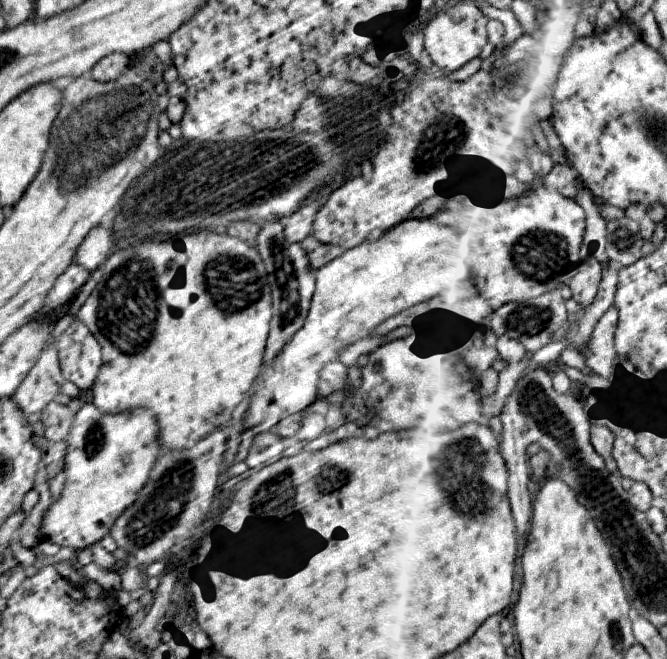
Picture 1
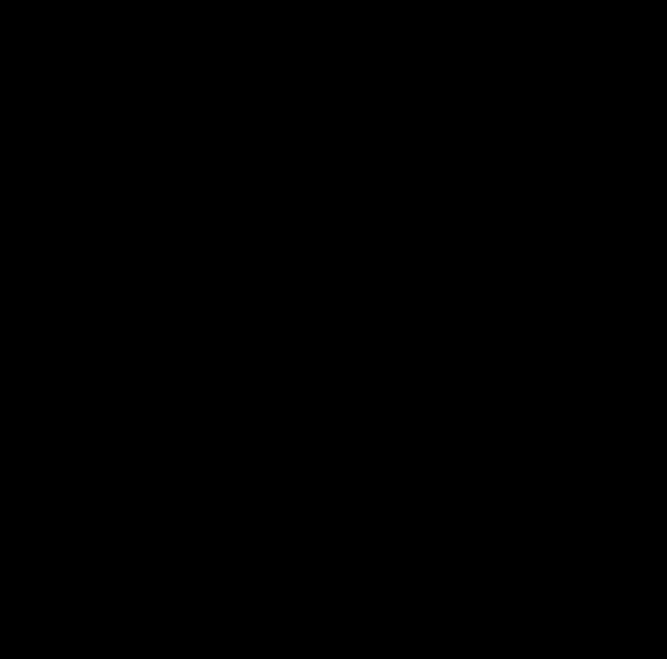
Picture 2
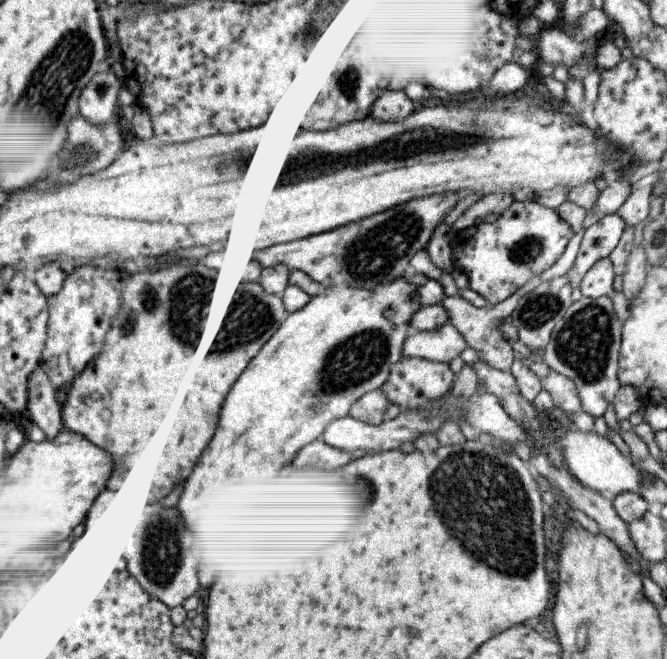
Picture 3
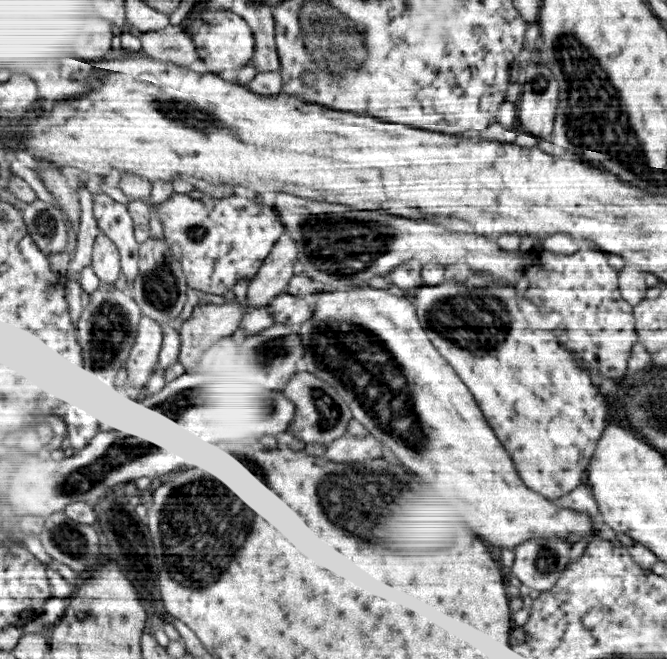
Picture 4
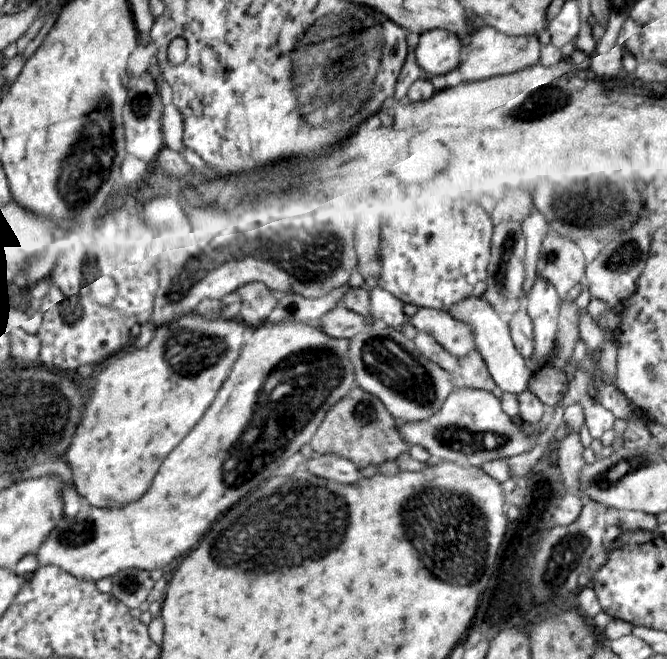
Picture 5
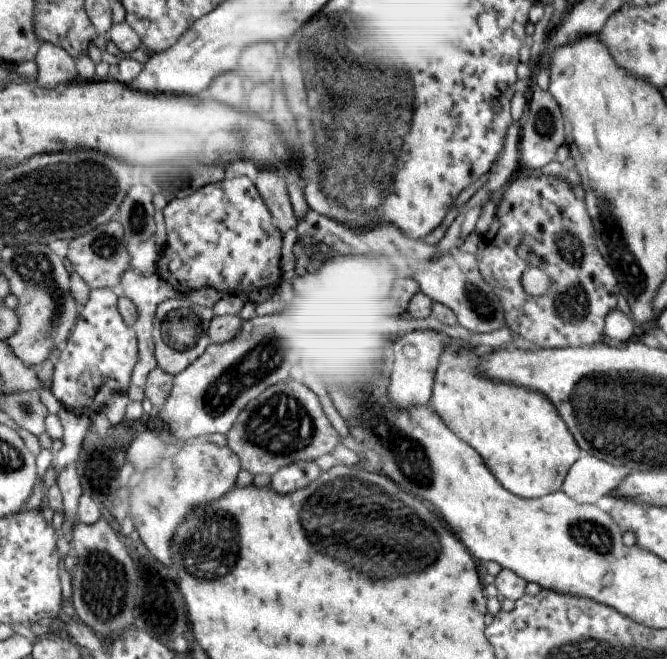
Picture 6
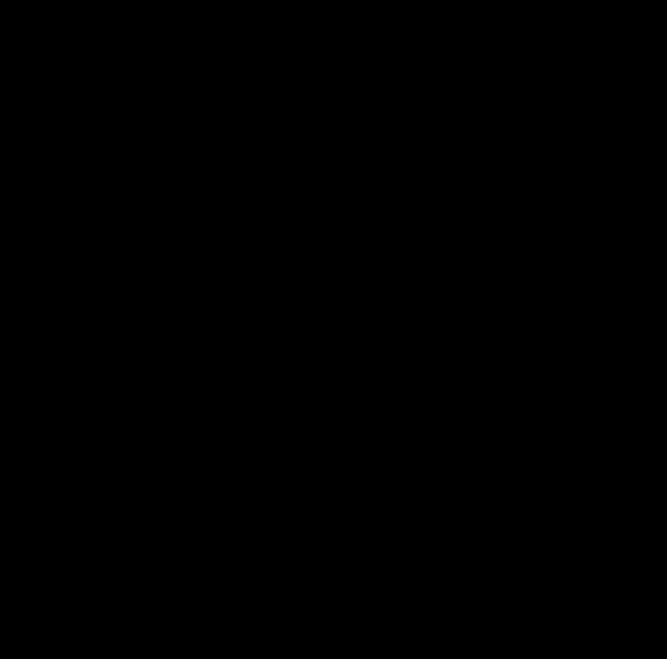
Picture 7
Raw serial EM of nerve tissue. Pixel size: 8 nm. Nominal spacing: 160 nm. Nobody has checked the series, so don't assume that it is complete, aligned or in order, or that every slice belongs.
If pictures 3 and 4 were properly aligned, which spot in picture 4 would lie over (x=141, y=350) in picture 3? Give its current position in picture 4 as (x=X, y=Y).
(x=542, y=345)

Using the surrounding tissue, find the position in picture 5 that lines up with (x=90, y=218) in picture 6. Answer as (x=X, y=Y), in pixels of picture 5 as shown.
(x=557, y=224)

